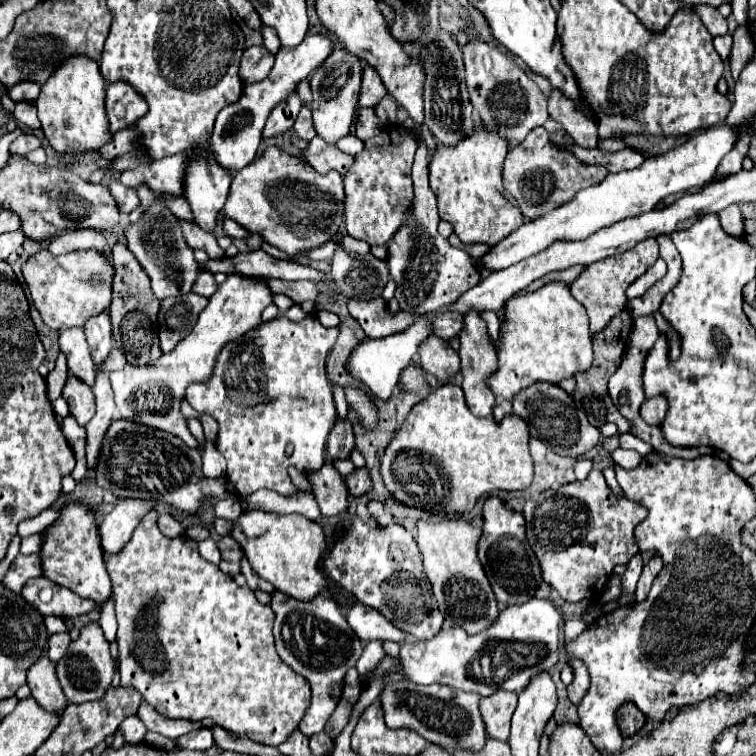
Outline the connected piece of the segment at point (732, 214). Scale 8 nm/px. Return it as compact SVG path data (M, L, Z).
M730 205L728 209L722 209L718 213L720 217L720 225L724 231L728 231L728 235L744 235L744 223L742 223L742 213L740 207Z

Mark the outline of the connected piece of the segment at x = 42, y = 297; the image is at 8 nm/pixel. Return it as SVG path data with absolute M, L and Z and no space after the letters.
M42 249L22 265L22 275L34 307L50 329L60 331L68 327L84 327L92 315L106 311L110 305L112 265L94 249L74 251L60 257Z

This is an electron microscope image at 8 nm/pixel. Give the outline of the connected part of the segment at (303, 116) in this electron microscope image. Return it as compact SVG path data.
M304 105L304 107L300 109L300 113L298 113L298 117L296 117L296 123L294 123L294 129L296 129L298 137L302 137L302 139L306 139L306 141L310 141L310 139L316 135L310 107Z

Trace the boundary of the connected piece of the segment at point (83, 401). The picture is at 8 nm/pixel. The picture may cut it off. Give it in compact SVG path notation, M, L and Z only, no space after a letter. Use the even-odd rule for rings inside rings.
M68 377L66 385L62 389L62 397L66 399L70 413L76 417L76 421L80 425L86 425L94 413L96 413L96 403L94 403L94 393L88 385L84 385L84 381L80 381L78 377Z

